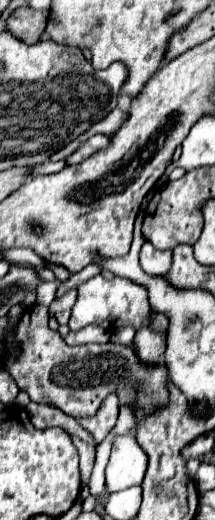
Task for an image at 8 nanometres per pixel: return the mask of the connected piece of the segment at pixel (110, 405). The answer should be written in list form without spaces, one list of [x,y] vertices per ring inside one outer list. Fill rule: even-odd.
[[[110,394],[106,398],[106,402],[102,404],[102,410],[96,416],[87,417],[92,418],[92,424],[94,424],[92,428],[89,428],[87,420],[83,420],[84,418],[80,418],[79,423],[91,434],[95,434],[95,440],[100,444],[116,424],[116,418],[118,418],[118,396]]]

